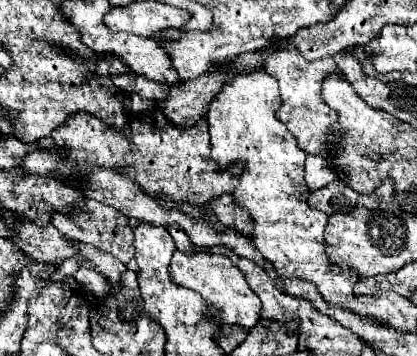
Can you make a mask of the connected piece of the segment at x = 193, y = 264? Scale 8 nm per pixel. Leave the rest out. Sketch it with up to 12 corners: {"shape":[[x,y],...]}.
{"shape":[[174,252],[170,276],[250,330],[258,296],[228,256]]}

